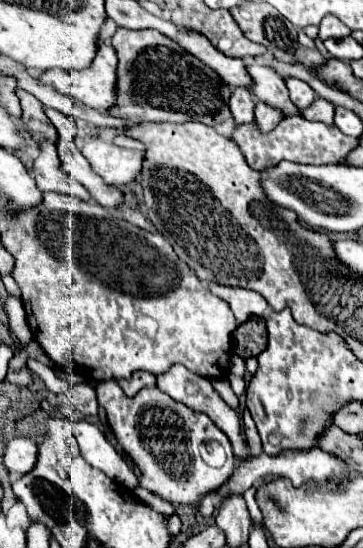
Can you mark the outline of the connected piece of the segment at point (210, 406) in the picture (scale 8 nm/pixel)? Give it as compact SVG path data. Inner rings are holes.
M173 365L169 371L157 375L157 387L159 387L163 393L167 393L171 399L185 403L185 405L191 407L193 411L205 413L211 421L215 421L215 423L225 431L225 435L229 435L229 441L231 441L231 445L233 445L233 453L235 453L235 459L237 459L237 461L243 461L243 459L249 459L249 457L251 457L239 415L235 413L235 409L231 409L231 407L219 397L219 393L213 389L213 385L211 385L209 379L203 379L201 375L195 375L193 371L189 371L189 369L183 367L183 365Z

